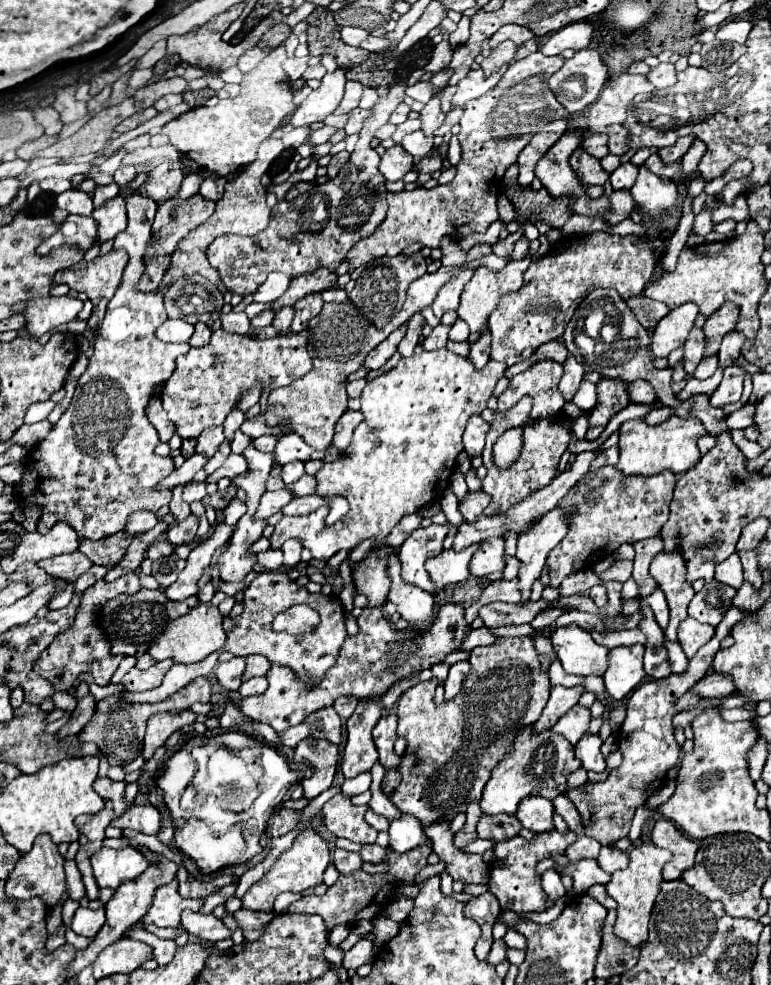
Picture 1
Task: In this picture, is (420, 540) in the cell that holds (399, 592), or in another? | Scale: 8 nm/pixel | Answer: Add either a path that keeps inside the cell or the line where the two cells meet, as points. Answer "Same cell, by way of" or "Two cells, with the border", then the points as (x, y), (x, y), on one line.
Two cells, with the border (398, 552), (399, 559), (401, 562), (401, 575), (404, 579), (404, 582), (408, 584), (413, 584), (414, 586), (421, 588), (422, 590), (435, 594)

